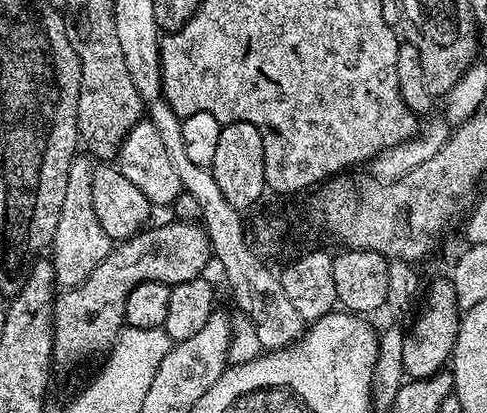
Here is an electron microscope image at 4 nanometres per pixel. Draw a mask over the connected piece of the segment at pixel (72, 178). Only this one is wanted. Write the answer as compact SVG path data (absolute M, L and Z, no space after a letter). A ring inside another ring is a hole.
M83 155L73 156L70 162L66 178L66 195L62 201L62 210L58 214L58 230L54 230L54 238L50 245L50 259L56 274L56 284L64 290L77 288L82 282L86 282L86 278L90 278L90 274L98 270L98 262L102 262L102 258L106 258L106 254L114 246L106 230L102 230L98 214L94 214L94 164L87 155Z

